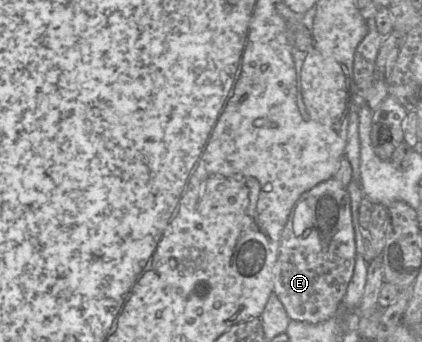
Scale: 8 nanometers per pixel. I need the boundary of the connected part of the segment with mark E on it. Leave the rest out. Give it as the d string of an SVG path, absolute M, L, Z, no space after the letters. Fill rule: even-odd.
M334 178L327 179L303 193L293 206L283 235L281 236L278 256L273 269L273 293L275 293L283 304L291 320L319 323L333 317L346 293L347 287L353 275L356 260L355 231L352 224L350 198L347 188Z

